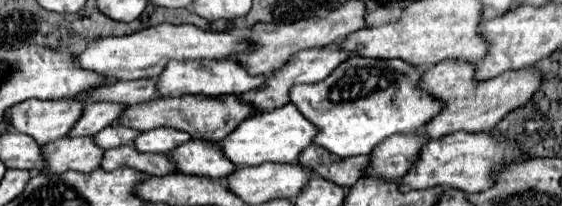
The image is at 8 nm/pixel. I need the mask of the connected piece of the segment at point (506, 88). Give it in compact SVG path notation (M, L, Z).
M458 61L436 63L424 71L420 89L424 89L434 99L442 101L442 111L424 125L424 135L428 139L442 139L444 135L456 131L466 131L466 133L490 131L506 113L530 101L532 91L536 91L540 83L542 83L542 73L538 75L536 71L532 71L532 67L520 71L506 71L494 79L478 83L474 81L474 65L470 63L458 63Z

